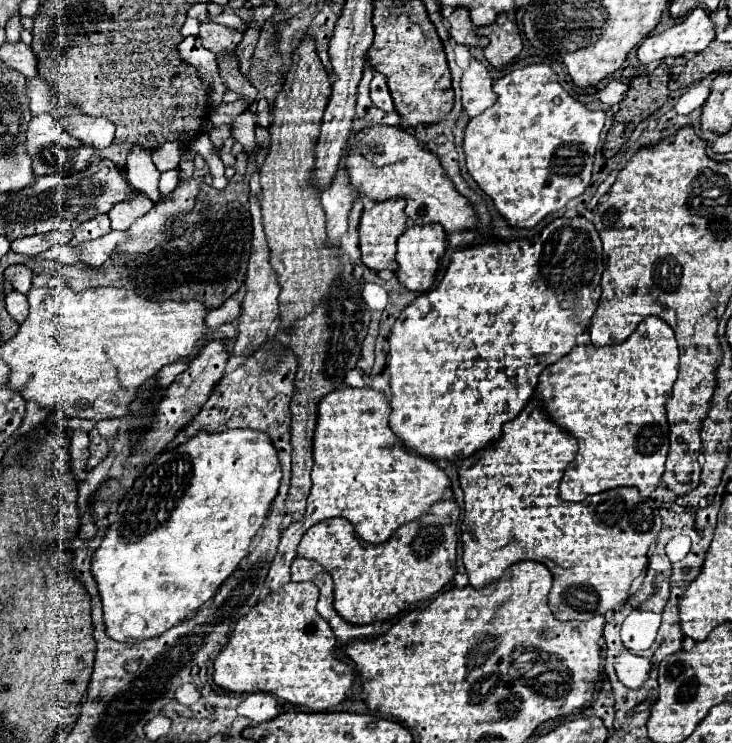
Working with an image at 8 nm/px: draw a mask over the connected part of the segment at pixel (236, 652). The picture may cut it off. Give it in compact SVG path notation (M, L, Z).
M288 582L288 586L270 592L264 600L252 606L252 610L244 618L240 618L240 622L236 622L236 630L232 630L228 644L220 650L214 662L214 682L234 694L270 692L290 704L304 706L312 712L322 712L332 706L338 706L346 698L346 690L352 686L350 666L334 656L336 636L328 622L316 612L316 602L316 584Z

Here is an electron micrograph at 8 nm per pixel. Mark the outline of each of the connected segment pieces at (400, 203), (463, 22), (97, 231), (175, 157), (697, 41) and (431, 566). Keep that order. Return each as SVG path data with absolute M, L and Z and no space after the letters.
M392 198L384 202L376 202L372 208L362 212L360 220L360 250L362 250L362 262L370 270L392 270L396 272L396 240L406 230L406 214L404 214L406 202L402 198Z
M456 8L450 18L450 40L454 40L456 44L464 44L464 46L480 46L486 48L488 40L484 36L478 36L474 32L474 24L468 18L468 10L466 8Z
M100 214L88 222L82 222L76 232L74 232L74 238L70 244L80 244L80 242L86 242L86 240L94 240L94 238L100 238L104 234L110 232L110 218L106 214Z
M164 142L156 150L152 150L152 160L154 160L158 172L178 168L180 156L182 156L182 142Z
M696 8L684 22L664 30L662 34L648 36L638 48L638 60L640 64L650 64L666 56L698 54L714 40L714 36L714 24L708 12Z
M454 498L436 502L420 520L408 522L384 544L364 542L346 518L326 518L300 540L298 556L320 562L334 578L334 608L350 624L388 620L410 604L450 584L456 574L456 524L460 508Z

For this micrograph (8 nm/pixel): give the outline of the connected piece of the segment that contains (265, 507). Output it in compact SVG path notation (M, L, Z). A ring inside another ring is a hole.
M226 430L226 432L216 432L216 434L200 432L198 436L190 438L184 444L180 444L174 452L164 452L164 454L158 456L158 460L148 464L146 470L142 472L142 476L136 478L134 486L126 492L126 496L118 504L114 522L108 526L108 532L106 532L104 540L102 540L100 548L94 552L94 558L92 558L92 568L90 570L92 570L92 576L96 578L98 592L100 592L100 598L102 598L106 634L112 640L118 640L118 642L148 640L148 638L160 636L168 628L184 622L192 612L202 608L202 604L206 604L216 594L216 590L222 586L222 582L238 568L240 560L248 554L252 538L256 536L256 532L260 530L260 526L266 520L270 504L272 504L272 500L278 492L280 480L282 480L282 470L280 470L280 462L276 458L276 450L274 450L272 442L268 440L268 436L264 432L256 432L256 430Z

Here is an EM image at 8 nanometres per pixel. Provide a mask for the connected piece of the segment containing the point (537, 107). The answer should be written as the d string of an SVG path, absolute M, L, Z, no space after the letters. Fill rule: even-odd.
M532 64L514 70L492 86L496 102L480 116L472 118L464 130L464 156L470 176L492 198L496 210L516 228L534 228L544 216L564 208L590 184L594 152L604 128L604 112L576 102L558 84L556 74L546 64Z

